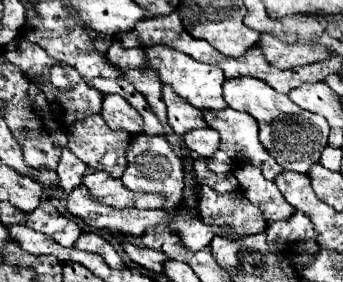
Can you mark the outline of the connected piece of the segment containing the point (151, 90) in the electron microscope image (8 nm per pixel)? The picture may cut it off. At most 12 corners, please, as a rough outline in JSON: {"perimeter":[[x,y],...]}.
{"perimeter":[[118,40],[106,58],[124,70],[124,78],[148,96],[180,158],[186,152],[166,122],[162,82],[146,68],[144,48],[122,48]]}

